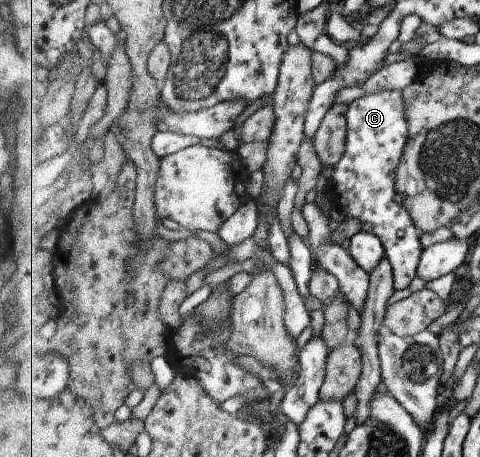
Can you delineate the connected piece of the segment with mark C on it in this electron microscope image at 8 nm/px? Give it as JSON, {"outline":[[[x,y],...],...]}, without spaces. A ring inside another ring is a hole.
{"outline":[[[399,90],[369,94],[352,102],[347,109],[345,152],[333,167],[328,181],[333,185],[333,201],[347,215],[360,219],[361,229],[373,232],[383,242],[385,254],[394,269],[397,291],[407,289],[418,275],[418,265],[424,252],[412,215],[403,204],[395,203],[397,168],[401,165],[410,136],[406,109],[403,93]]]}

